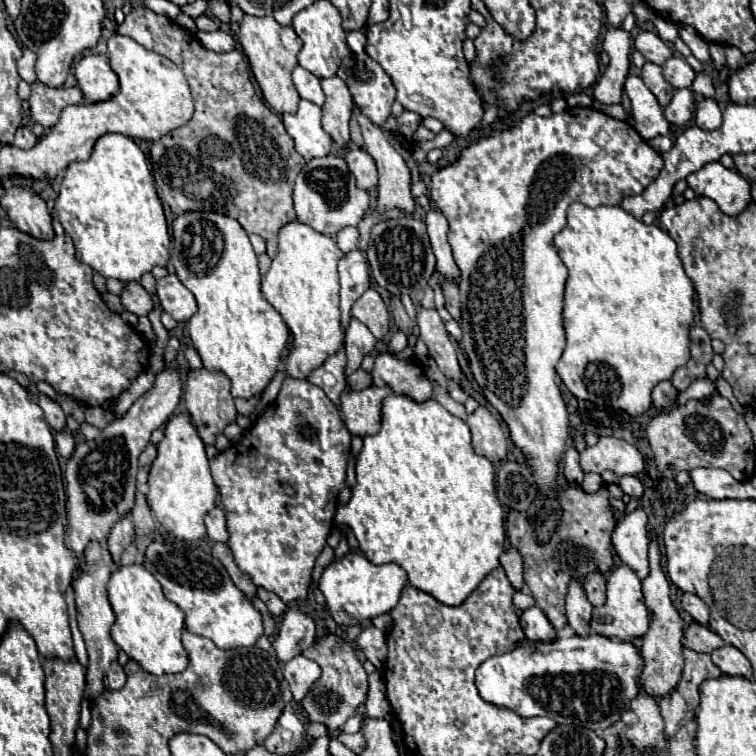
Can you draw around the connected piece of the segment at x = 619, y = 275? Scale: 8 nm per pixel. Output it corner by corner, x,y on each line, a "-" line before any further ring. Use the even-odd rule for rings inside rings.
580,202
570,204
568,208
568,224
562,232
558,232
554,236
554,246
562,258
562,262
568,268
568,280
566,280
566,294
564,294
564,330
566,330
566,350
562,354
562,358
556,364
556,372
560,374
562,382
566,384
566,388
582,400
590,400
598,406
612,406
612,408
620,408
624,412
628,412
630,416
640,416
644,414
650,404
652,404
652,390
658,382
662,380
670,380
674,370
680,368
682,364
688,362
690,358
690,346
688,346
688,330
692,326
694,320
694,284
692,280
686,276
682,260
678,256
678,248
676,242
668,236
668,232
664,232
662,228
658,228
656,224
644,224
640,218
634,218
630,212
626,212
620,206
598,206
598,208
588,208

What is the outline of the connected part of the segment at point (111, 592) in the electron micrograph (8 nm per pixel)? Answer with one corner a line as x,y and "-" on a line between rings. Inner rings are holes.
142,564
120,566
108,580
108,598
116,614
116,622
110,630
112,640
132,660
156,676
184,672
188,666
188,656
180,642
184,612
164,596
160,582

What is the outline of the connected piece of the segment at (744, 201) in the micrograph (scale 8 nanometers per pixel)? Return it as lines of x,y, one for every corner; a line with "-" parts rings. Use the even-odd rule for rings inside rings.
710,162
698,172
688,174
686,182
698,196
716,200
722,212
730,216
738,216
752,200
748,180
742,174
724,168
720,162

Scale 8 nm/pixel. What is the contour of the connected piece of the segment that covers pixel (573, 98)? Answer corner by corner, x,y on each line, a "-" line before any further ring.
583,92
573,93
566,100
570,108
578,106
586,108
592,107
592,98

